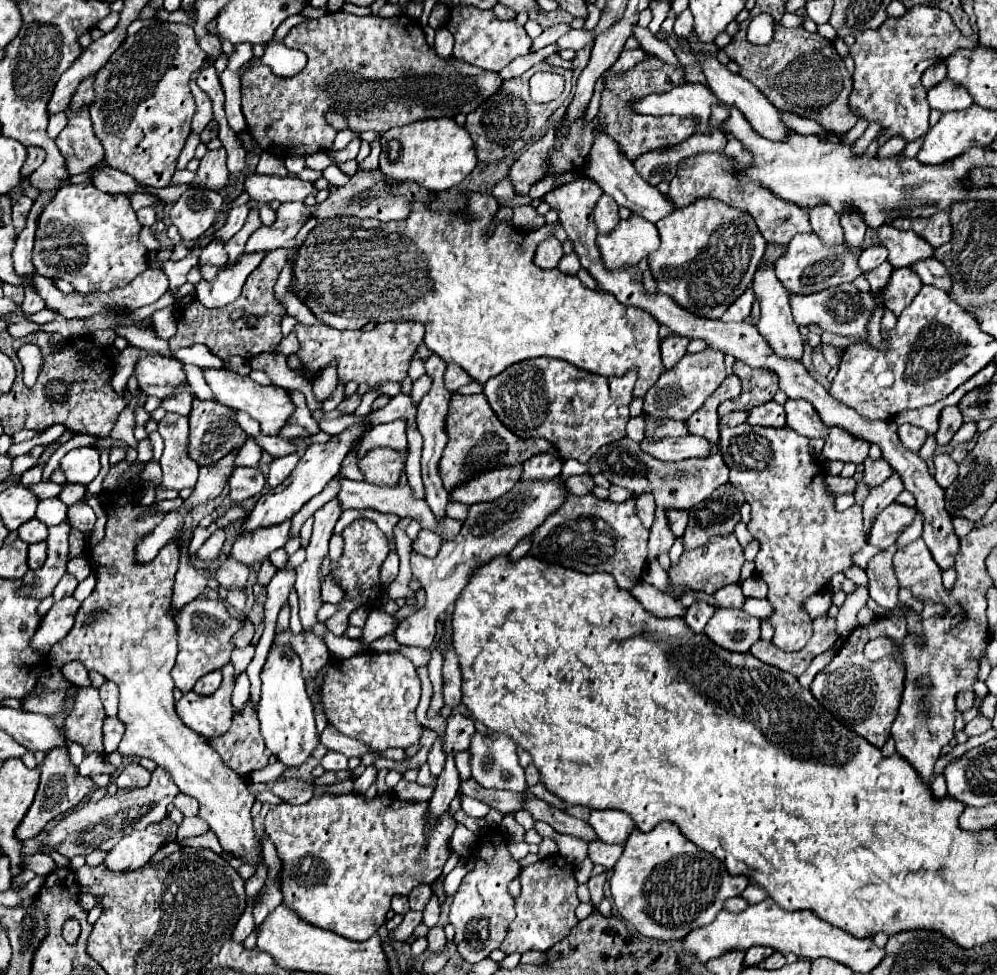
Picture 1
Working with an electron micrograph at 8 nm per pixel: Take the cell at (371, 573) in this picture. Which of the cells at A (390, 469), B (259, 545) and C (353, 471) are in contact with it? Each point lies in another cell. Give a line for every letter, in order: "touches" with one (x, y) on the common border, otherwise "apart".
A: apart
B: apart
C: apart

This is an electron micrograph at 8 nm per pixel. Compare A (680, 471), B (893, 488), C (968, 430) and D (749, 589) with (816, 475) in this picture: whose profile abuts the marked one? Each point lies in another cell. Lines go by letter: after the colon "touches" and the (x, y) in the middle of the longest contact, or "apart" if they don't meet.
A: touches (725, 464)
B: touches (862, 524)
C: apart
D: touches (765, 584)

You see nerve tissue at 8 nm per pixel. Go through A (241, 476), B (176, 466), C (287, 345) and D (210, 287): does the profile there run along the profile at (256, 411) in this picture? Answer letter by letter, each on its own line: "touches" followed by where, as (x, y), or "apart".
A: apart
B: apart
C: apart
D: apart

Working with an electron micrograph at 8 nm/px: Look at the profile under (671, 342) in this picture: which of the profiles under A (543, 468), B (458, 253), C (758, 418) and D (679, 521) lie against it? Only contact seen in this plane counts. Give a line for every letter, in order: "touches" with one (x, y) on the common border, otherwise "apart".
A: apart
B: touches (660, 355)
C: apart
D: apart

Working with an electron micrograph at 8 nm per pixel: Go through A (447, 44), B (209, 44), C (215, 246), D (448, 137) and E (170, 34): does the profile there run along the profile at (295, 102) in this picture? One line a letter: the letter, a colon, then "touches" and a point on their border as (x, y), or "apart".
A: touches (438, 55)
B: apart
C: apart
D: touches (416, 120)
E: apart

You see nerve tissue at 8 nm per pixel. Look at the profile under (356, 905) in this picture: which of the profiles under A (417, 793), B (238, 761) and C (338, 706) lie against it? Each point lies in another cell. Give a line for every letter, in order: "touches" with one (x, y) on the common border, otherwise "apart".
A: touches (407, 800)
B: apart
C: apart

